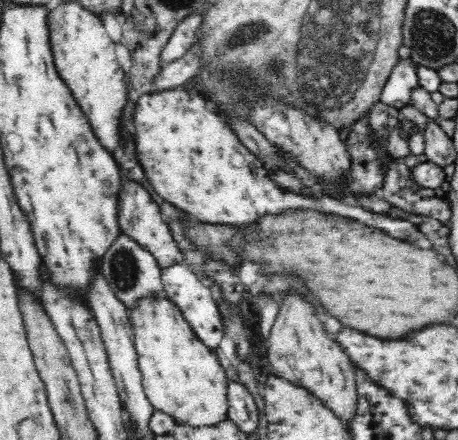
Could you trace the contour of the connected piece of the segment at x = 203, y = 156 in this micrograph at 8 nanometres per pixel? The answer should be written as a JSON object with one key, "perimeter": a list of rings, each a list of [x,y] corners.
{"perimeter":[[[173,89],[143,94],[135,105],[133,125],[137,159],[152,189],[162,199],[191,213],[201,222],[243,227],[266,213],[312,209],[349,217],[365,226],[388,232],[393,238],[420,232],[410,221],[373,213],[349,200],[331,196],[309,198],[283,190],[269,176],[260,159],[245,148],[233,129],[199,93]]]}

